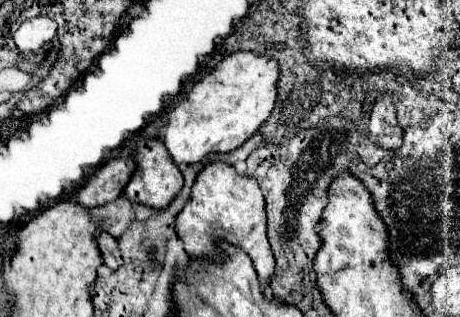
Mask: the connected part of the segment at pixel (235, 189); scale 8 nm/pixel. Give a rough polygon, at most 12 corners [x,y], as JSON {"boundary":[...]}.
{"boundary":[[210,163],[176,217],[190,259],[246,251],[260,285],[274,255],[258,183]]}

